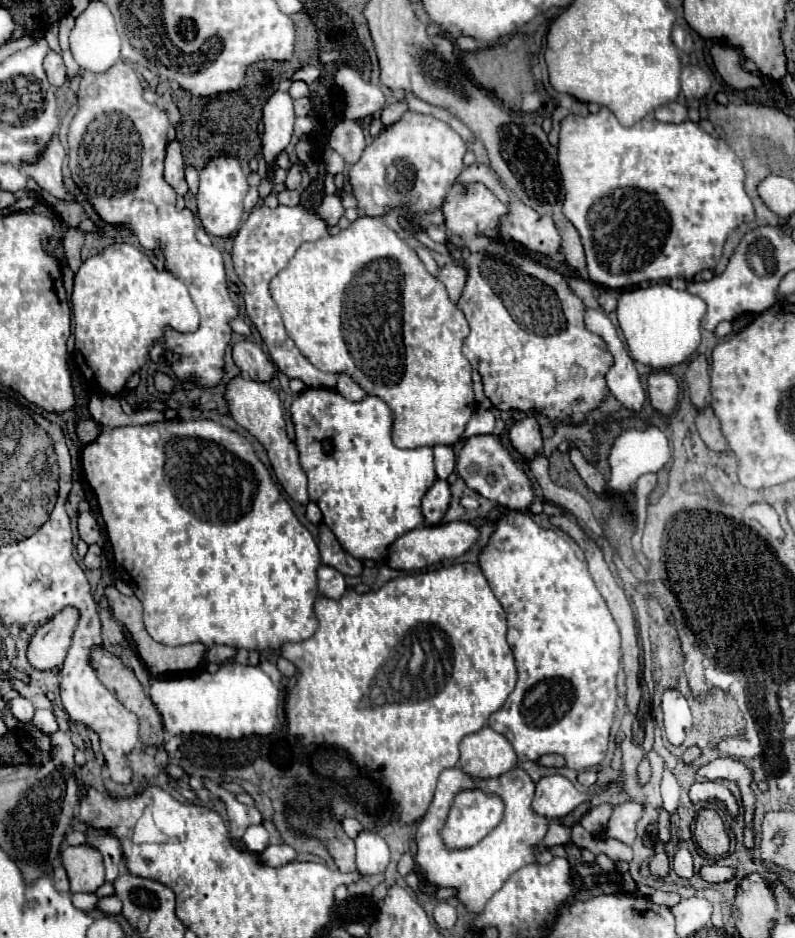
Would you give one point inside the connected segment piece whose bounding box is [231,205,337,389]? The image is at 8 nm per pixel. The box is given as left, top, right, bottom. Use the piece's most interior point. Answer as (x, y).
(268, 238)

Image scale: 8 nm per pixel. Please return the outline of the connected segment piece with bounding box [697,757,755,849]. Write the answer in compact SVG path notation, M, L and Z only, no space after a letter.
M715 759L707 765L701 765L697 769L697 775L705 781L717 781L717 779L729 779L737 783L741 791L741 801L745 809L745 847L753 849L755 847L755 835L753 835L753 811L755 811L755 793L753 793L753 773L747 765L743 765L737 759Z

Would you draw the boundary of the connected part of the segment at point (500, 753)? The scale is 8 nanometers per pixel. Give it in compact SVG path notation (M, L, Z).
M487 725L461 741L461 769L473 777L499 777L515 765L517 755L511 743Z

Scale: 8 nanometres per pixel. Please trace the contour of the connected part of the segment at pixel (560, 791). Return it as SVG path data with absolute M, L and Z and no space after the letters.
M547 775L537 781L537 791L533 799L533 809L547 819L569 815L579 803L583 803L587 793L575 789L575 785L563 775Z

